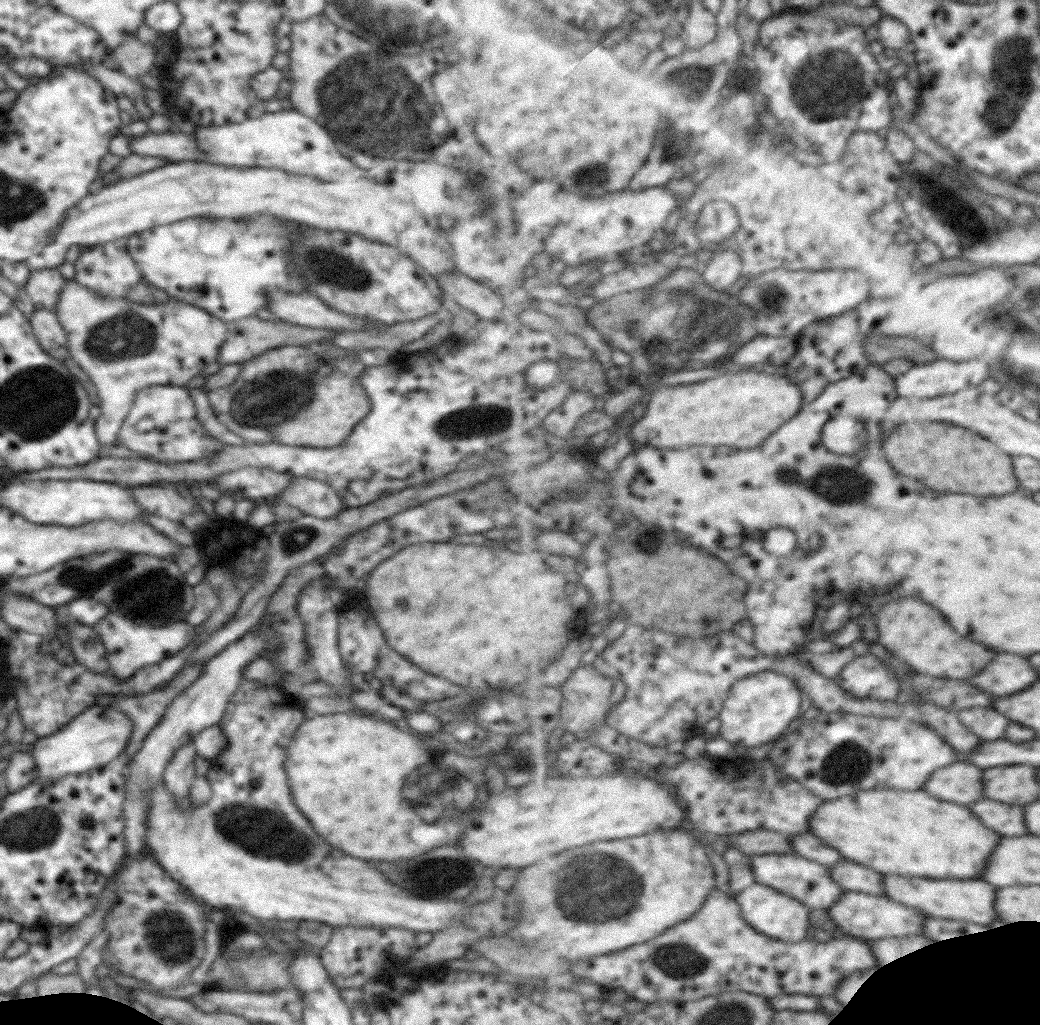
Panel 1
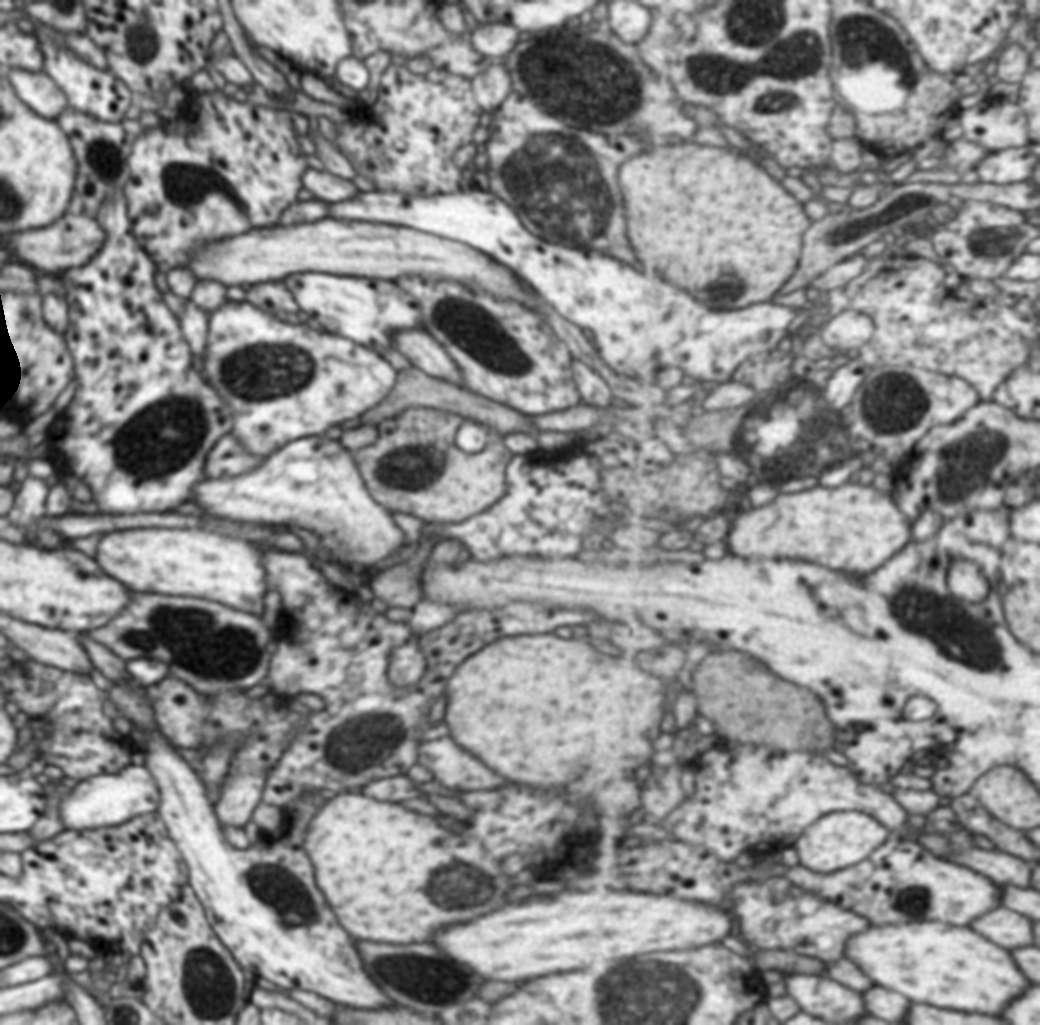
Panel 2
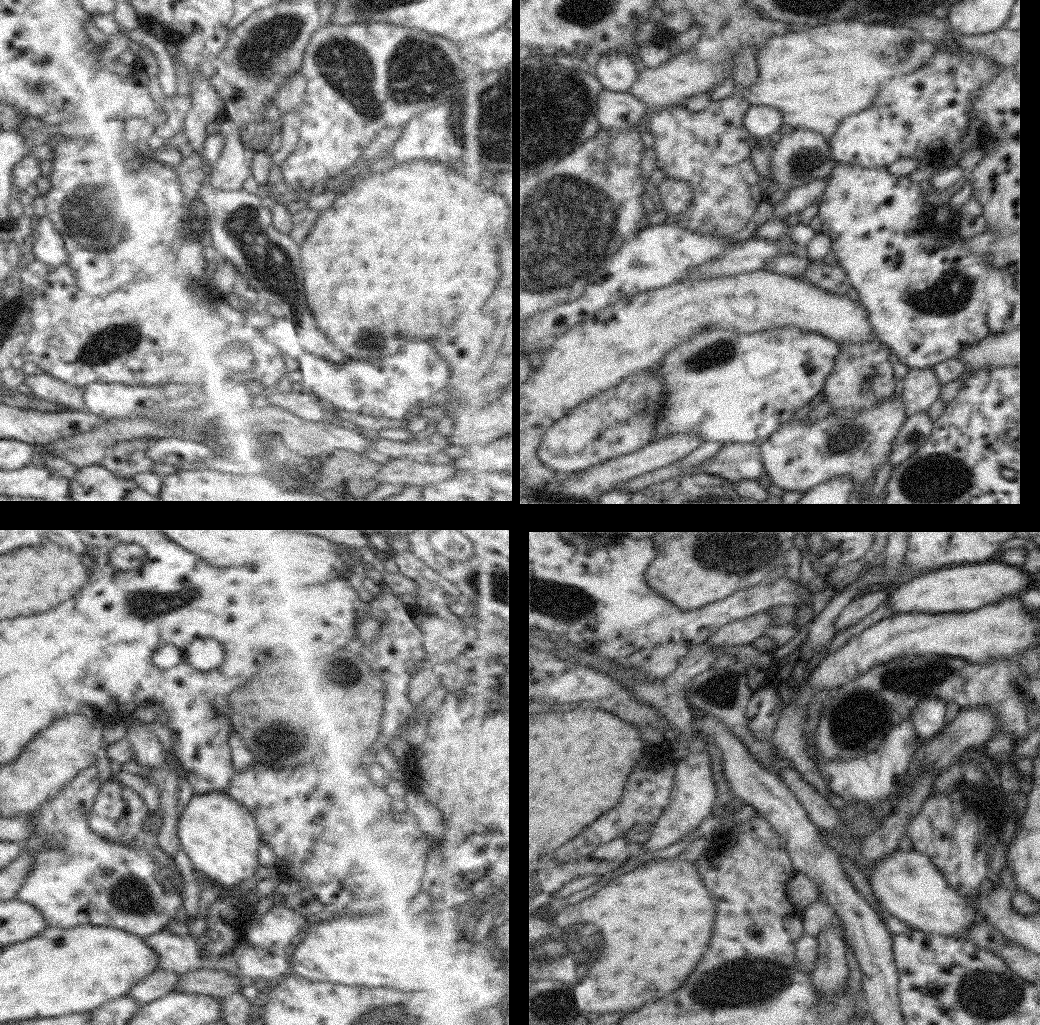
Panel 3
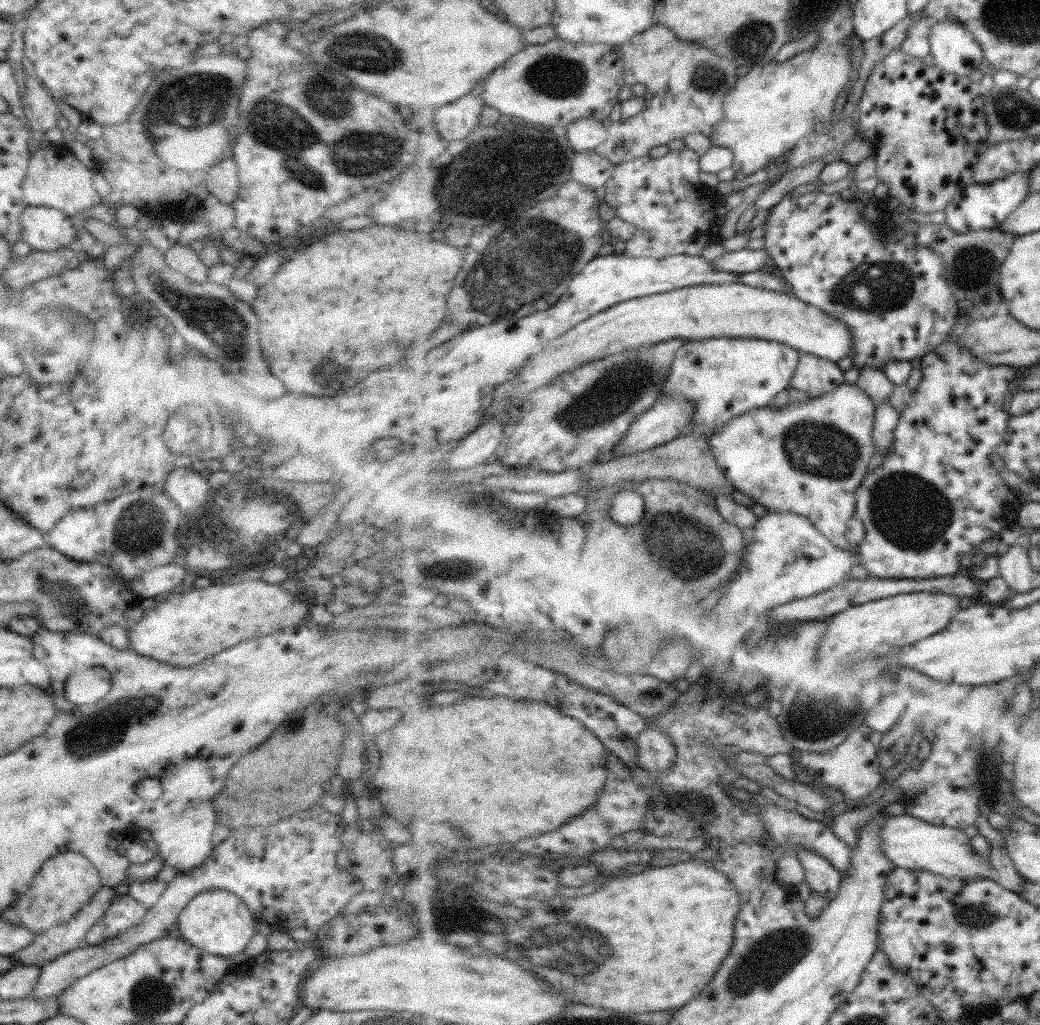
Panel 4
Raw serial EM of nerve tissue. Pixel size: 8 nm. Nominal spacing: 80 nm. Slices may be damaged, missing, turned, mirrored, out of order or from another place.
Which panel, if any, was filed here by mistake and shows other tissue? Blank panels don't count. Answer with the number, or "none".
none

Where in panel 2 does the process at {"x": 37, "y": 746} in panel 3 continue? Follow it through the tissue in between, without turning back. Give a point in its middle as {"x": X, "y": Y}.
{"x": 1005, "y": 790}

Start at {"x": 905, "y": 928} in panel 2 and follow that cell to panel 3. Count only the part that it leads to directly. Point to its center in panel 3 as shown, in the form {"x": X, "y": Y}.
{"x": 66, "y": 971}

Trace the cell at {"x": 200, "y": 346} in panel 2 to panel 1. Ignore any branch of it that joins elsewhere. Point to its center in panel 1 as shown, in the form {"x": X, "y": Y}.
{"x": 51, "y": 338}

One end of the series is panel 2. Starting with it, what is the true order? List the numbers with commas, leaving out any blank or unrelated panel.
2, 4, 1, 3

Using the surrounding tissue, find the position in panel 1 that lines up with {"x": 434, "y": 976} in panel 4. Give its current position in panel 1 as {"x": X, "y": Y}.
{"x": 539, "y": 816}

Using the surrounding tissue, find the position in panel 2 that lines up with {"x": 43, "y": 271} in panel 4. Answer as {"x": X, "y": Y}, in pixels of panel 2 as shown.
{"x": 1016, "y": 196}

